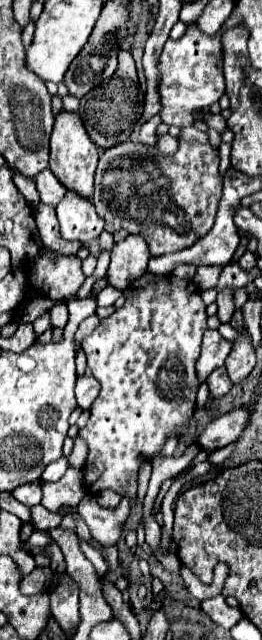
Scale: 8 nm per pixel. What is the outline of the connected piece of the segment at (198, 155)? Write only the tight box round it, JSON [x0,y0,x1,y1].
[92,139,222,257]

